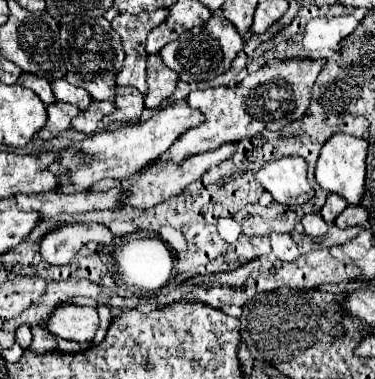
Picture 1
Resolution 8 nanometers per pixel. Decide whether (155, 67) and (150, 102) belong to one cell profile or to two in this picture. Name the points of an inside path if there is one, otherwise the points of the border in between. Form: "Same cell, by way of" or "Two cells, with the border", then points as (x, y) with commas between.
Same cell, by way of (152, 84)

